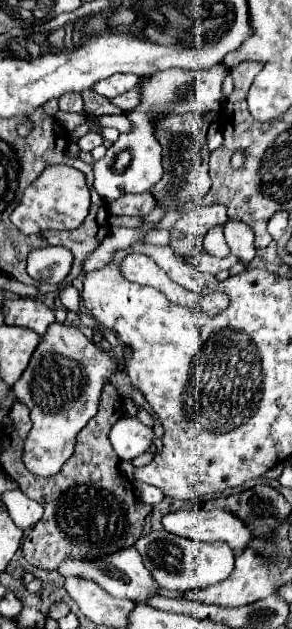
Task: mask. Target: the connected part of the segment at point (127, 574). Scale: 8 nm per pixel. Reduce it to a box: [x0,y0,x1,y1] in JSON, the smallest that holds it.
[59,547,159,605]

